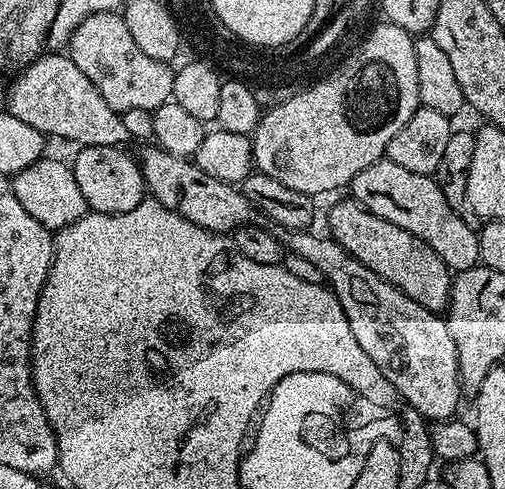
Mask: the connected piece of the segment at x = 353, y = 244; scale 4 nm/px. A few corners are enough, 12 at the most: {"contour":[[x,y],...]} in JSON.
{"contour":[[353,199],[329,236],[420,307],[441,314],[452,270]]}

